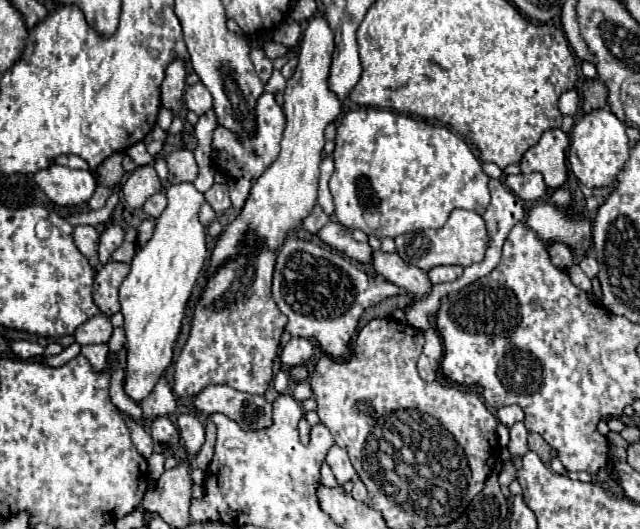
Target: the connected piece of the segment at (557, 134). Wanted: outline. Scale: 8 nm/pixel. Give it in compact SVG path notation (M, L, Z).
M562 129L546 131L540 141L524 153L520 163L522 173L538 171L544 175L548 187L556 189L566 183L566 149L570 137Z

